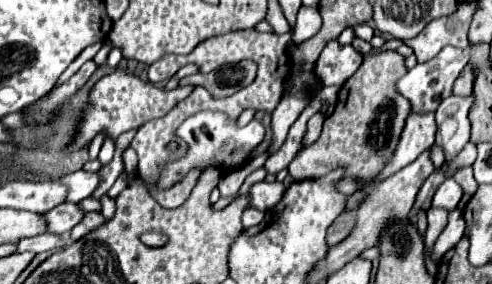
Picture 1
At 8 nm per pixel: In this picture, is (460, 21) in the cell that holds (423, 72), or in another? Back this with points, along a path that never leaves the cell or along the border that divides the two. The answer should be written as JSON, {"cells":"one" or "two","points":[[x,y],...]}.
{"cells":"two","points":[[418,63],[430,61],[447,46],[459,47],[460,49],[470,47]]}

